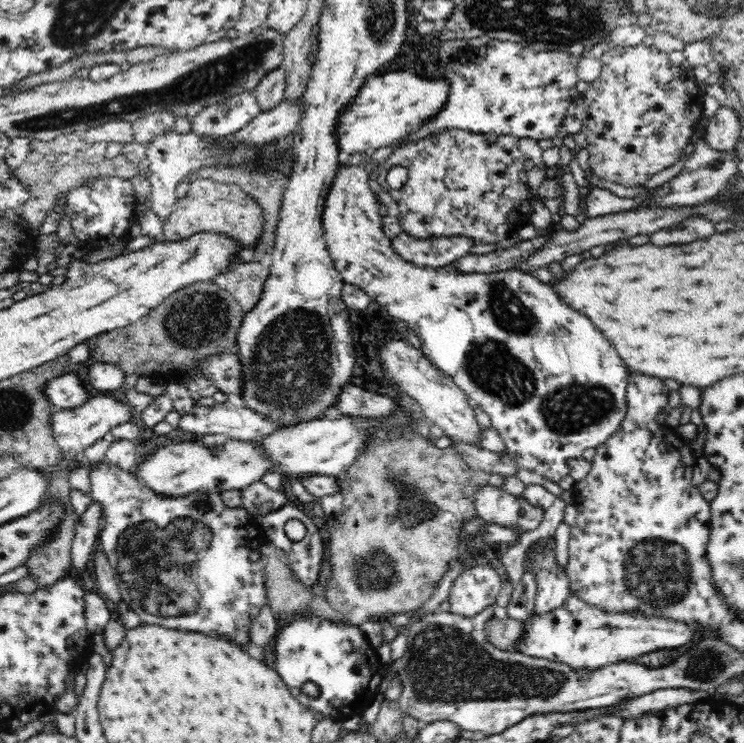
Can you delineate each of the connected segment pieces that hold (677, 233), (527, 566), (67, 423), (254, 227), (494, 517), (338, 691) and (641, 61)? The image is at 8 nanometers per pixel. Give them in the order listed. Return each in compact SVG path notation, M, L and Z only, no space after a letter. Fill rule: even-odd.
M704 217L684 220L678 228L672 230L660 230L650 236L650 242L656 246L670 246L670 244L690 244L694 240L702 240L712 236L714 223Z
M538 540L526 550L523 560L524 572L532 573L537 594L535 612L550 612L564 604L570 592L570 579L561 564L557 563L555 541Z
M95 393L86 403L78 408L56 410L51 420L54 438L62 452L82 454L88 446L92 446L97 440L108 436L112 428L134 422L134 408L130 404L107 394Z
M198 179L189 184L188 196L177 199L173 211L163 222L162 239L180 241L196 233L218 233L224 237L234 239L239 245L239 250L233 255L230 270L238 264L244 264L240 258L240 251L254 248L260 244L261 232L265 223L263 208L257 200L245 193L236 184L222 184L212 179Z
M490 484L477 490L475 509L477 516L482 517L488 526L498 525L520 534L537 529L545 512L521 496L513 496Z
M294 613L279 623L276 634L270 642L273 647L272 669L280 675L290 692L321 718L328 718L336 723L344 723L354 716L361 716L378 692L378 687L384 675L384 663L378 656L377 649L367 639L359 626L349 622L335 623L325 617L310 613ZM305 682L315 682L319 686L319 695L308 698L300 690Z
M643 43L630 47L612 47L602 55L600 64L600 76L598 76L596 80L589 82L587 90L582 97L583 107L585 108L585 117L584 120L582 120L581 131L586 134L586 138L588 140L587 150L590 154L590 167L593 168L593 172L598 176L607 178L612 182L622 184L622 186L625 186L626 188L644 185L646 180L652 178L654 174L658 174L658 172L672 166L672 164L676 164L676 162L678 162L683 156L684 148L686 148L686 146L688 146L691 142L691 138L696 133L698 124L700 124L702 118L704 117L702 107L704 106L705 92L703 90L703 86L694 80L694 73L692 74L692 72L690 72L690 78L688 78L687 75L685 76L686 80L690 80L690 86L688 86L688 88L686 85L683 87L676 85L680 82L680 78L682 78L681 67L672 65L669 60L669 54L660 51L654 44L649 48L647 48L646 44Z

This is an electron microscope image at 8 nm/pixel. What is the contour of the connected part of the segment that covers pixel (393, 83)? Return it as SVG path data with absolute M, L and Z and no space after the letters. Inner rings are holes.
M386 71L372 74L359 88L352 104L339 116L337 141L345 156L364 152L368 148L381 149L408 138L444 107L450 85L446 78L420 77L417 73Z

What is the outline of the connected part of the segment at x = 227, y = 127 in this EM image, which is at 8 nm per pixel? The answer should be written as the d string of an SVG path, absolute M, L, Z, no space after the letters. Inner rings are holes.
M254 92L236 95L227 101L204 107L191 120L191 130L194 135L204 139L226 137L244 128L260 113Z

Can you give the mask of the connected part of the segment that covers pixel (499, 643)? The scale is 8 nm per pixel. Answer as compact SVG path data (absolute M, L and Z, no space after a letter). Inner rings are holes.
M499 614L485 622L484 633L486 633L486 639L494 647L514 651L516 642L524 634L524 625L522 625L522 621Z

